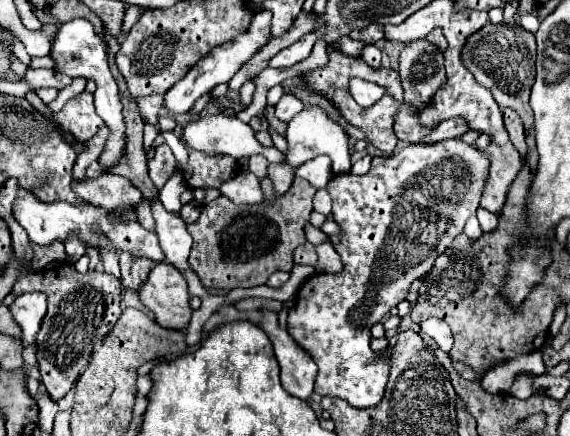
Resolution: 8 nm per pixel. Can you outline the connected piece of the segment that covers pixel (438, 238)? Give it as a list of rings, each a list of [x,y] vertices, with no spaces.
[[[452,138],[440,144],[408,144],[392,156],[372,158],[372,168],[364,176],[340,174],[328,182],[326,190],[332,196],[332,218],[344,232],[330,234],[328,238],[342,260],[342,272],[316,272],[300,286],[294,308],[288,312],[290,336],[306,348],[318,364],[314,390],[320,396],[348,400],[354,408],[368,408],[382,400],[390,366],[386,358],[380,358],[378,352],[370,348],[370,328],[380,322],[392,306],[406,298],[410,284],[428,274],[434,260],[462,234],[466,220],[476,214],[486,172],[486,154]]]

